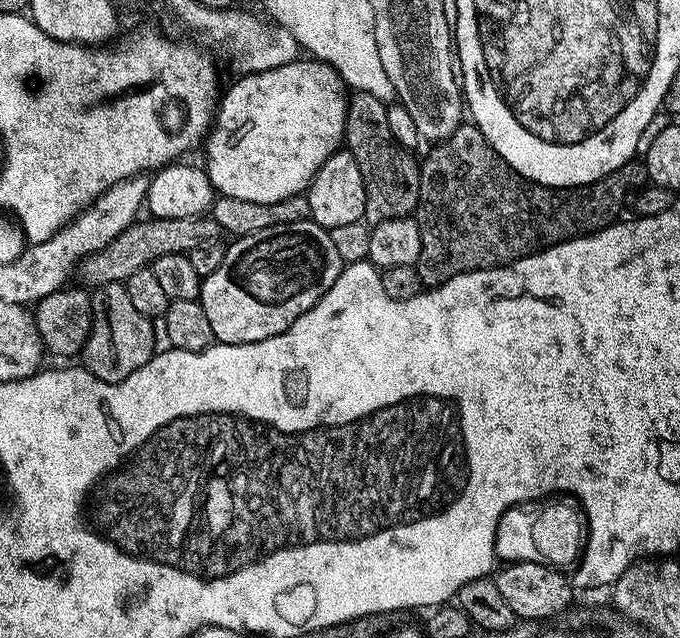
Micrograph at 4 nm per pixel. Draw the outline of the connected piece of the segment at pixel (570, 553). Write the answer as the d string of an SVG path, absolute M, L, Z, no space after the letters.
M560 494L555 498L527 500L525 504L507 508L498 522L496 554L504 562L525 560L568 570L579 561L588 541L588 518L580 501L574 496Z

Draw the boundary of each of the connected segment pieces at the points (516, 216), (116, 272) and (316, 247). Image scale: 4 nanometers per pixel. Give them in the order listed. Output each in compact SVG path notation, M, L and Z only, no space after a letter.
M471 122L461 123L450 138L439 141L433 148L436 149L420 164L420 203L414 213L422 234L419 260L428 260L428 272L424 272L421 278L428 286L439 286L460 272L476 272L480 268L513 264L523 256L544 252L555 244L589 236L591 232L601 232L617 223L624 203L627 200L629 203L633 193L645 187L649 179L648 169L643 163L629 162L592 184L577 184L575 188L551 188L527 180L515 172Z
M211 215L187 216L186 218L155 218L141 219L135 222L124 232L114 237L104 249L98 250L92 255L85 256L82 261L84 268L84 280L88 284L119 284L126 282L130 274L134 274L139 268L151 265L162 254L195 253L195 248L208 244L211 240L221 239L222 233L218 222Z
M309 218L282 226L270 226L270 230L258 230L249 236L233 239L220 265L209 276L207 273L203 277L200 286L198 299L210 318L213 337L221 344L249 344L285 332L328 293L346 267L346 259L332 236L335 235L329 229Z

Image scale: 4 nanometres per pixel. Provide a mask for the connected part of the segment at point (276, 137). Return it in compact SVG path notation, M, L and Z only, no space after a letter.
M299 58L276 69L241 75L225 98L223 95L222 105L206 137L206 171L219 195L243 198L246 202L282 202L301 195L317 170L345 143L350 99L350 92L344 89L345 77L327 60L307 59Z

